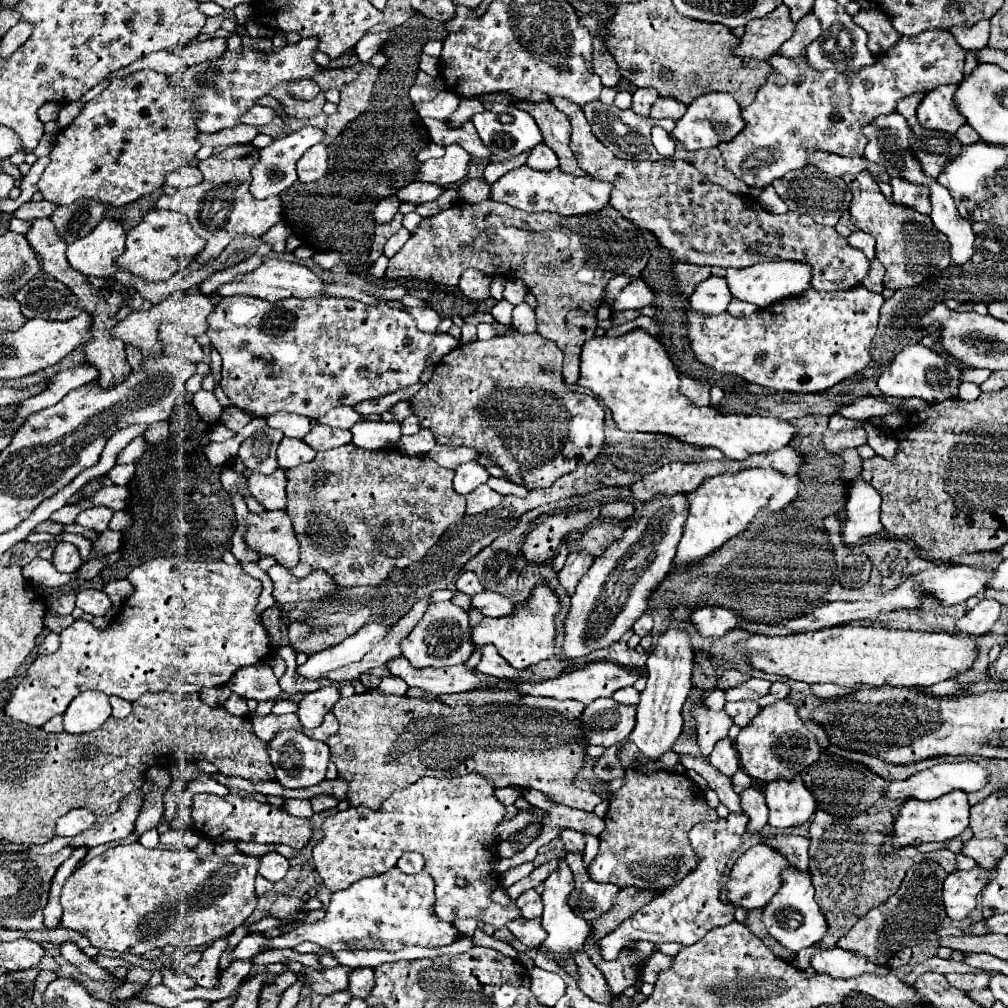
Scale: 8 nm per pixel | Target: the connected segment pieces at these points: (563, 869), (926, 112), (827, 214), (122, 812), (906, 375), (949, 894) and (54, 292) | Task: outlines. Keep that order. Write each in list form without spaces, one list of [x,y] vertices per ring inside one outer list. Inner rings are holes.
[[[562,857],[558,861],[558,867],[550,873],[550,877],[544,881],[544,891],[542,891],[542,905],[544,905],[544,913],[542,913],[542,927],[546,929],[548,937],[546,941],[540,945],[540,951],[542,955],[546,955],[548,959],[556,961],[568,975],[572,975],[574,981],[578,981],[578,975],[576,975],[576,969],[574,965],[566,965],[566,961],[558,961],[558,957],[570,957],[570,953],[578,951],[578,949],[584,949],[584,941],[590,933],[590,925],[588,921],[580,919],[578,915],[572,913],[572,909],[566,905],[566,897],[570,895],[570,891],[574,889],[574,875],[566,863],[566,859]]]
[[[942,85],[922,99],[922,103],[918,105],[918,121],[922,127],[956,133],[958,127],[966,123],[958,109],[954,109],[954,89],[956,85]]]
[[[812,165],[798,169],[798,171],[790,171],[784,177],[780,177],[778,181],[774,181],[772,185],[774,185],[778,197],[788,205],[790,211],[806,213],[820,225],[834,227],[838,223],[838,219],[842,217],[842,213],[848,211],[850,201],[852,201],[852,193],[840,177],[830,177],[828,173],[824,173]]]
[[[144,783],[142,789],[124,797],[122,807],[116,813],[100,815],[96,819],[94,827],[90,827],[90,829],[86,829],[86,831],[82,831],[80,835],[74,835],[74,837],[54,837],[44,845],[28,847],[26,851],[28,853],[38,853],[38,855],[54,855],[62,847],[92,849],[92,847],[98,847],[98,845],[104,845],[104,843],[126,839],[134,829],[134,821],[136,821],[138,813],[142,811],[148,793],[150,793],[150,783]]]
[[[916,343],[916,345],[906,345],[890,363],[890,367],[880,375],[878,379],[878,389],[884,395],[890,397],[918,397],[928,403],[940,403],[944,399],[956,397],[958,387],[962,383],[962,371],[944,371],[948,367],[948,361],[940,357],[936,351]]]
[[[982,867],[948,875],[944,881],[944,907],[948,917],[956,921],[968,917],[974,911],[978,895],[988,881],[992,881],[992,873]]]
[[[32,279],[18,293],[16,301],[20,303],[22,315],[26,319],[48,319],[48,321],[66,321],[78,317],[78,297],[56,279]]]

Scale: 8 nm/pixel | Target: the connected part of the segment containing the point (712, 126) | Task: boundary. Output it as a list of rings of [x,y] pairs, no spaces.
[[[706,93],[702,97],[696,97],[688,105],[686,115],[676,121],[672,139],[680,141],[686,151],[696,151],[702,147],[716,147],[722,141],[732,141],[746,125],[740,111],[742,111],[740,105],[734,101],[730,93]]]

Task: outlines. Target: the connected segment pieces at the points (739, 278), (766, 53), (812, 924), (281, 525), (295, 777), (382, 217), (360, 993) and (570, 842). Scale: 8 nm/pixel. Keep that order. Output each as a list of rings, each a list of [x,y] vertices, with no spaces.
[[[764,261],[764,263],[752,265],[750,269],[728,269],[726,283],[732,297],[746,303],[754,303],[758,307],[766,307],[766,305],[772,305],[774,301],[780,301],[810,289],[810,269],[806,269],[806,265],[796,261],[776,261],[776,263]]]
[[[786,5],[774,9],[774,13],[754,19],[746,25],[744,35],[740,37],[738,47],[734,53],[738,57],[752,57],[752,59],[770,59],[778,53],[780,45],[788,41],[794,33],[794,23],[790,21]]]
[[[788,865],[782,871],[782,885],[778,893],[768,901],[768,905],[762,911],[762,923],[772,939],[776,939],[782,947],[790,951],[800,951],[806,947],[812,947],[826,935],[826,919],[814,901],[814,887],[810,881],[810,873],[798,871],[792,865]]]
[[[264,511],[260,515],[248,513],[246,515],[246,523],[248,523],[248,529],[244,533],[244,541],[246,541],[248,549],[256,551],[260,557],[276,559],[276,563],[286,567],[286,569],[292,569],[294,565],[298,565],[300,545],[298,545],[298,539],[294,537],[292,521],[286,515],[286,511]]]
[[[288,729],[288,731],[278,733],[268,743],[268,751],[270,751],[270,757],[272,757],[272,765],[276,769],[276,781],[282,787],[288,787],[288,789],[312,787],[312,785],[318,785],[326,779],[330,751],[328,751],[328,745],[322,743],[322,741],[312,741],[304,733],[300,733],[296,729]]]
[[[390,195],[380,200],[380,203],[376,205],[374,209],[374,219],[376,223],[388,223],[392,221],[392,217],[398,213],[400,207],[400,199],[396,195]]]
[[[364,967],[364,969],[354,969],[350,973],[350,993],[358,999],[364,999],[366,993],[370,993],[370,989],[374,987],[374,971],[370,967]]]
[[[564,829],[562,831],[562,841],[564,841],[564,845],[566,845],[566,851],[568,853],[584,853],[584,835],[582,833],[578,833],[578,831],[572,831],[572,829]]]

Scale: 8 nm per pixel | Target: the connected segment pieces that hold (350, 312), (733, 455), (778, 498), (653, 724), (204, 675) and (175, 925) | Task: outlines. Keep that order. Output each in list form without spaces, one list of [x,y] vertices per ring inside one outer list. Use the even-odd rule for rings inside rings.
[[[248,295],[224,297],[208,315],[206,333],[212,347],[222,355],[222,391],[238,407],[250,409],[258,417],[286,411],[318,419],[332,407],[356,405],[366,399],[384,397],[418,383],[428,361],[438,363],[458,345],[458,341],[448,333],[434,335],[420,331],[412,315],[398,307],[390,307],[388,303],[370,307],[354,299],[338,297],[290,297],[276,303],[258,301]]]
[[[636,329],[622,337],[594,337],[584,343],[582,355],[580,355],[580,387],[590,389],[596,397],[604,401],[604,405],[612,411],[614,423],[620,431],[644,431],[644,433],[664,433],[668,437],[674,437],[686,445],[694,447],[716,447],[730,459],[748,459],[754,453],[770,453],[780,447],[786,447],[794,441],[794,437],[800,433],[800,427],[790,425],[788,421],[776,419],[776,417],[764,417],[764,415],[730,415],[722,413],[716,407],[698,407],[688,401],[678,391],[680,375],[674,369],[672,361],[668,359],[664,347],[648,333]]]
[[[748,467],[736,473],[720,473],[704,479],[694,493],[686,495],[688,519],[674,563],[684,565],[690,561],[700,561],[728,539],[742,533],[752,521],[754,513],[776,513],[784,509],[798,495],[798,485],[798,477],[780,475],[770,467]]]
[[[678,607],[670,613],[672,627],[660,637],[658,647],[648,651],[648,669],[646,669],[646,689],[640,693],[640,703],[636,707],[636,725],[630,733],[630,741],[636,743],[642,755],[650,759],[660,759],[666,751],[670,751],[672,743],[678,739],[682,731],[682,705],[686,701],[688,691],[692,689],[692,647],[686,629],[690,627],[690,609]]]
[[[158,557],[134,567],[128,575],[134,585],[134,593],[122,605],[120,615],[106,631],[96,629],[92,623],[76,619],[74,625],[60,633],[60,649],[52,655],[40,655],[28,669],[24,683],[20,683],[4,713],[16,721],[24,721],[34,727],[42,727],[56,715],[62,715],[70,701],[86,691],[96,689],[106,695],[118,695],[126,701],[136,701],[144,693],[198,693],[208,687],[220,687],[230,677],[248,665],[264,661],[272,651],[268,633],[262,627],[260,615],[254,613],[262,583],[250,577],[240,563],[228,565],[224,561],[190,561],[186,557]]]
[[[140,843],[116,845],[102,855],[80,865],[62,889],[62,925],[84,933],[98,949],[114,949],[120,953],[144,955],[152,949],[174,945],[178,949],[198,949],[210,945],[218,937],[230,935],[256,909],[254,877],[260,857],[236,853],[230,857],[198,855],[192,849],[146,849]]]

